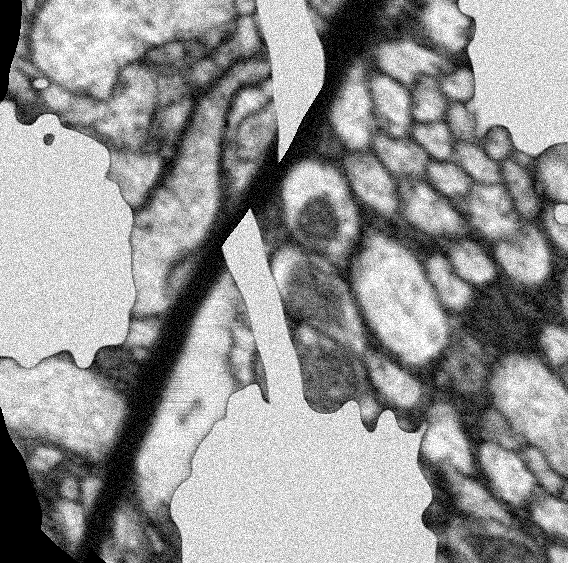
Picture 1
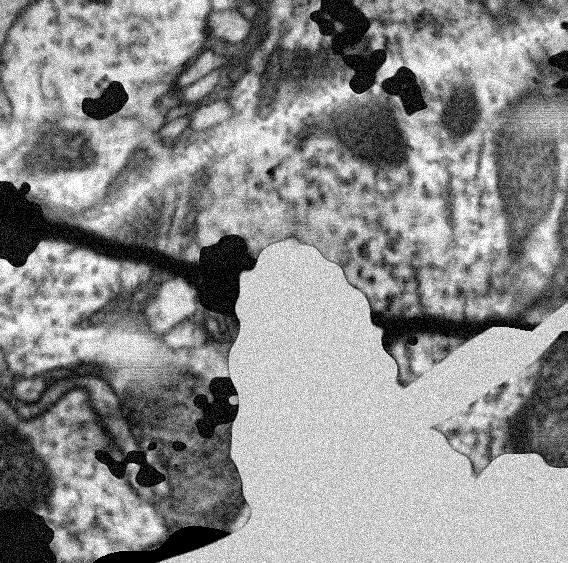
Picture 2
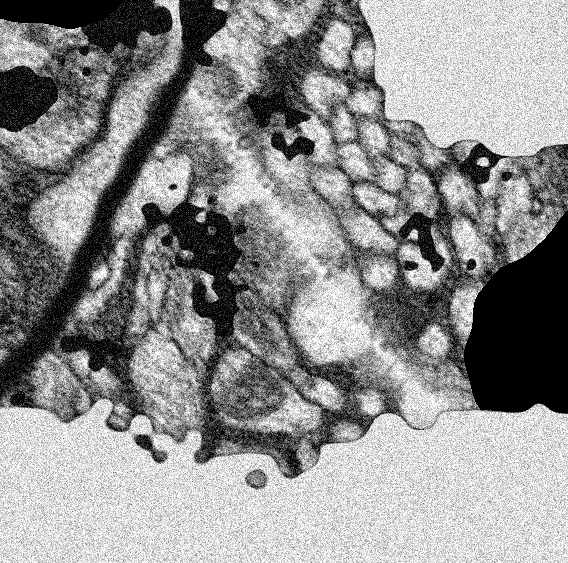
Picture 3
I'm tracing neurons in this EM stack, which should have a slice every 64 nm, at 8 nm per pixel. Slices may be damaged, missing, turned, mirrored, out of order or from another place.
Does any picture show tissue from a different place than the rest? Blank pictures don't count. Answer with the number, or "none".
2

